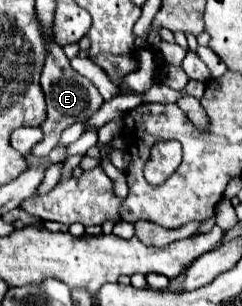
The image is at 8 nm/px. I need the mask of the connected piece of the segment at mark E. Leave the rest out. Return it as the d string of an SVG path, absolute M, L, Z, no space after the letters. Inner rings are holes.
M50 36L50 40L46 40L46 50L48 50L48 54L46 54L46 62L42 68L42 78L40 78L40 86L42 86L44 96L46 96L46 112L48 112L46 120L40 124L40 130L44 134L44 138L42 138L44 154L56 146L56 142L60 140L62 132L68 126L72 126L74 122L90 118L104 102L100 92L96 90L96 86L70 66L62 46L56 44L52 36Z

